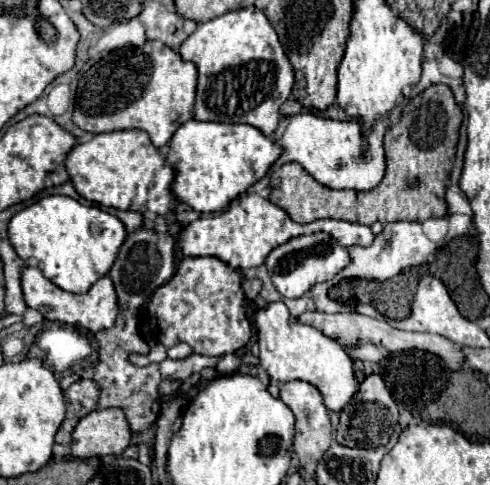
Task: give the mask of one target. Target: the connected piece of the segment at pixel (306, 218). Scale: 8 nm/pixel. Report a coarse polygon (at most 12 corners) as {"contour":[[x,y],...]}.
{"contour":[[430,86],[386,132],[386,174],[332,190],[300,164],[268,200],[298,224],[444,216],[462,110]]}

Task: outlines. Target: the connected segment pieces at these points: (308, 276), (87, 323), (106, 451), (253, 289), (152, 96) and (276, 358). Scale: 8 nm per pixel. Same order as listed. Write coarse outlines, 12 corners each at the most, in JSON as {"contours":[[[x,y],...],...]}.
{"contours":[[[330,234],[290,238],[264,264],[284,298],[332,280],[350,254]],[[22,268],[26,306],[88,332],[114,326],[118,304],[102,276],[86,294]],[[118,408],[84,416],[72,458],[120,456],[130,444]],[[244,280],[244,294],[254,300],[262,290],[262,280]],[[158,40],[78,82],[72,122],[144,130],[156,148],[194,118],[196,66]],[[282,302],[256,312],[260,366],[304,380],[340,412],[358,390],[352,358]]]}

